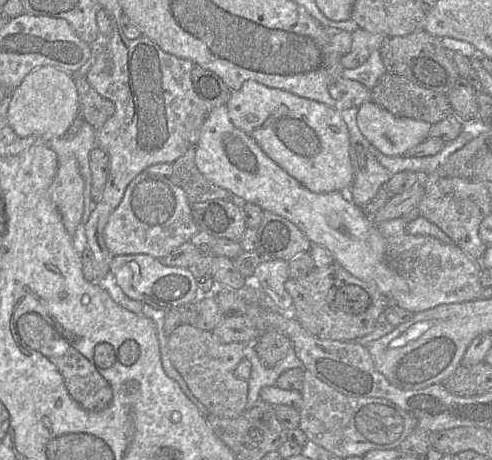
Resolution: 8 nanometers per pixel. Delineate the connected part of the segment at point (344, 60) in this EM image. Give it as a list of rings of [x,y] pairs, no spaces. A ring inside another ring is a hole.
[[[357,29],[352,33],[350,52],[340,58],[341,65],[344,69],[354,69],[361,66],[367,61],[370,54],[375,50],[379,50],[388,38],[384,34]]]

